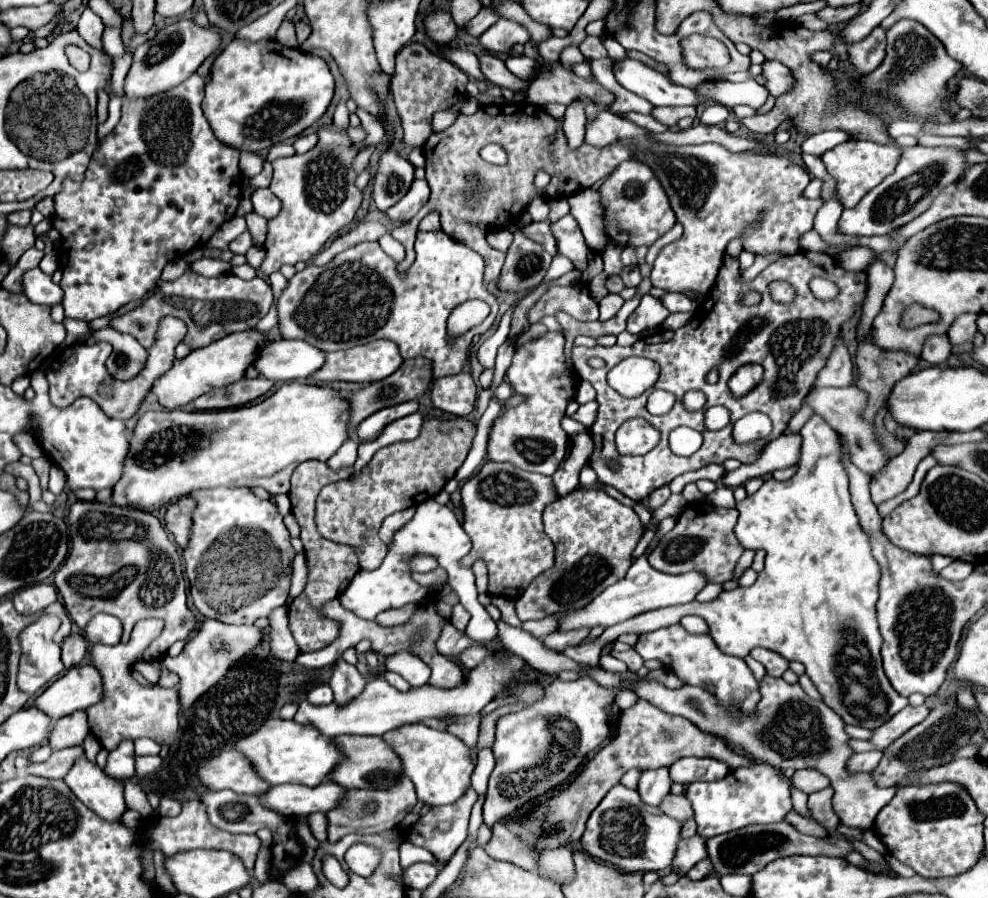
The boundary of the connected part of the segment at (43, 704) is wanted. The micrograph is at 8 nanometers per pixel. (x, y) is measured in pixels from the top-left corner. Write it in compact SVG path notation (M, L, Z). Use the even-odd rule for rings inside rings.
M86 663L66 669L38 699L36 705L52 719L60 719L78 709L88 709L102 699L102 675Z

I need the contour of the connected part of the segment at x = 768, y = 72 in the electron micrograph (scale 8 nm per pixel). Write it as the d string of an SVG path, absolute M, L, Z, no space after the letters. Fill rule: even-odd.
M764 61L764 77L766 77L766 89L774 97L780 97L780 95L792 91L792 87L796 83L792 69L782 65L780 61Z

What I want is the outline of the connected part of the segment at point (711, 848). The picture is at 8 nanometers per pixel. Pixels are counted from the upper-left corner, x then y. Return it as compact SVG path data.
M772 823L772 825L752 825L744 827L740 831L732 831L726 835L718 835L708 839L708 855L714 865L714 871L722 875L730 873L746 873L754 875L756 871L764 869L770 861L778 857L790 857L790 855L830 855L830 857L846 857L850 851L854 851L852 843L846 839L836 837L810 837L800 831L796 831L790 823Z

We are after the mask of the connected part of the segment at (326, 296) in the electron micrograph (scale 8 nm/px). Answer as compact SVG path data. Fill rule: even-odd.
M428 231L417 233L414 244L416 258L414 263L400 273L396 267L398 263L390 259L378 243L358 243L342 253L338 253L330 263L316 267L312 263L306 265L304 271L298 271L290 283L288 289L278 299L278 317L280 317L280 333L284 339L304 339L312 343L314 347L320 347L322 351L338 351L348 349L360 343L368 343L374 339L390 339L400 347L400 353L404 359L414 357L426 357L432 359L434 377L446 377L456 375L464 369L466 363L466 351L470 347L470 341L474 335L482 335L496 319L498 315L498 301L494 295L490 295L484 287L484 257L476 251L468 249L466 245L450 239L444 231ZM468 299L480 299L490 305L490 315L472 331L466 331L464 337L452 337L448 339L446 321L454 307Z

